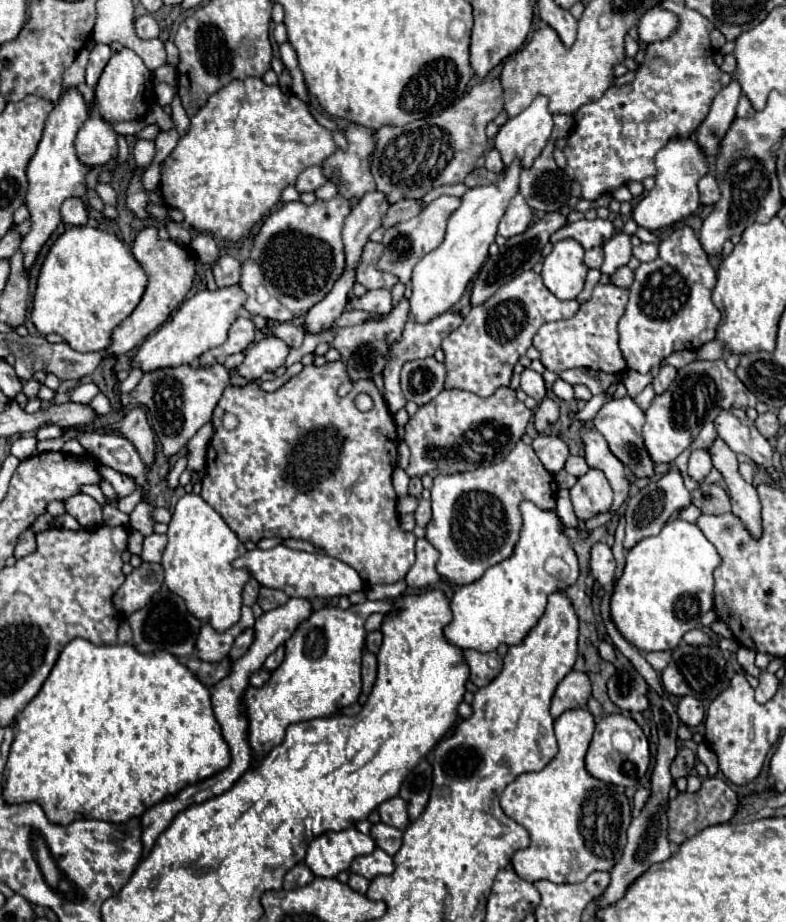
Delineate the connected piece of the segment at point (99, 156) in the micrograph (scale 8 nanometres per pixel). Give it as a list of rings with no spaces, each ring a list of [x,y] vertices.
[[[91,114],[77,132],[75,150],[79,160],[89,168],[105,164],[117,154],[117,134],[99,114]]]

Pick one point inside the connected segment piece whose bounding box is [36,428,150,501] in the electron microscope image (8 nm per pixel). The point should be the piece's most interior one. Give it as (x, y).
(115, 451)

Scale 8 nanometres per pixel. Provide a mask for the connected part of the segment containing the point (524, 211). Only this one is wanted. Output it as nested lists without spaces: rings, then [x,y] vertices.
[[[515,194],[513,200],[509,202],[509,206],[507,206],[501,222],[499,222],[499,234],[503,238],[517,236],[517,234],[521,234],[529,226],[531,218],[533,218],[531,208],[525,204],[525,200],[523,200],[521,194]]]

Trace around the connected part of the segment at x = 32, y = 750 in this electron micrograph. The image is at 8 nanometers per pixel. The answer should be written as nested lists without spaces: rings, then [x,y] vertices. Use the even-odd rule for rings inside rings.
[[[75,638],[59,654],[59,660],[53,666],[53,670],[51,670],[49,678],[45,680],[43,688],[39,690],[39,694],[17,714],[17,732],[15,732],[15,740],[13,740],[9,760],[5,766],[3,800],[7,804],[35,802],[43,808],[47,820],[51,824],[59,824],[59,826],[67,826],[75,818],[97,818],[97,820],[105,820],[105,822],[113,822],[113,824],[125,824],[131,818],[139,818],[153,804],[159,804],[165,798],[175,796],[183,788],[197,784],[229,766],[229,746],[225,744],[225,738],[221,736],[221,726],[217,724],[209,698],[211,696],[209,696],[207,686],[203,686],[183,662],[179,662],[175,656],[171,656],[167,652],[141,654],[131,644],[95,646],[83,638]]]

